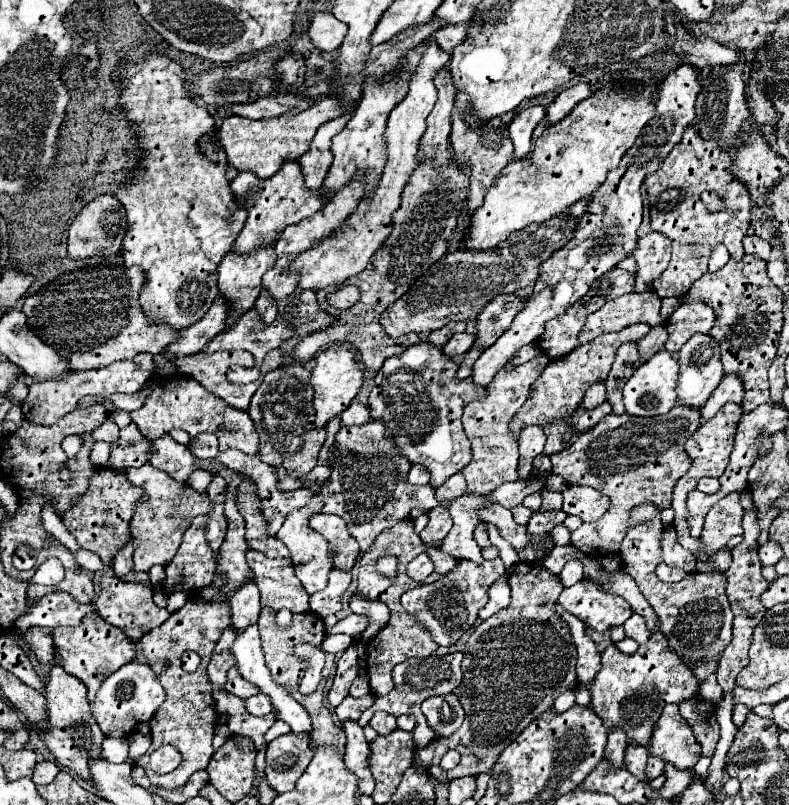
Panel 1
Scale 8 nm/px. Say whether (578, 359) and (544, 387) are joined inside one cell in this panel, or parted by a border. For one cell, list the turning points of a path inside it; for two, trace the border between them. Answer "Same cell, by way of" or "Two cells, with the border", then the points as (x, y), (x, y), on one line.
Same cell, by way of (555, 371)

